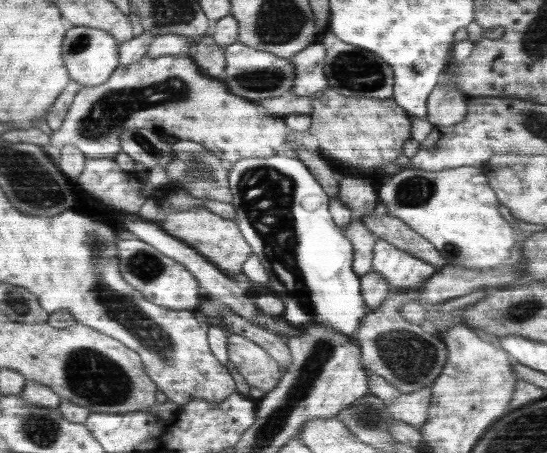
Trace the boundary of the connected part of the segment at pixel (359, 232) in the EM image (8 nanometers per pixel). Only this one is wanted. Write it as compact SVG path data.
M363 221L349 222L343 231L344 236L348 237L353 246L354 274L360 277L372 272L373 246L379 238L365 227Z

